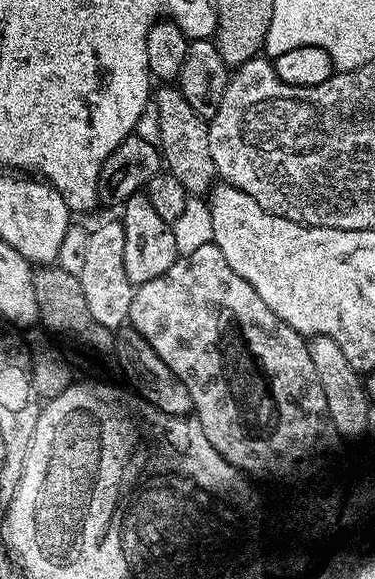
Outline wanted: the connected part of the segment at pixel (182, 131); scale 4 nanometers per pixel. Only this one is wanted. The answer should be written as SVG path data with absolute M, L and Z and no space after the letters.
M173 85L156 88L155 100L159 109L159 150L164 166L170 175L176 175L186 192L205 197L217 175L217 167L211 157L211 141L206 116L195 113L180 89Z

